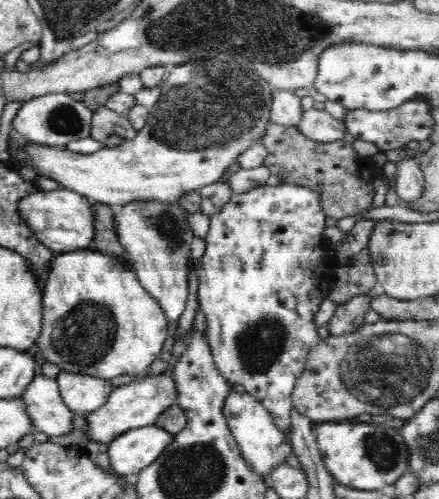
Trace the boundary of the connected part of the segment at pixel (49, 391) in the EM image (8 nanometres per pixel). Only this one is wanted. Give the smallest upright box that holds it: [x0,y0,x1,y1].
[21,377,76,437]

